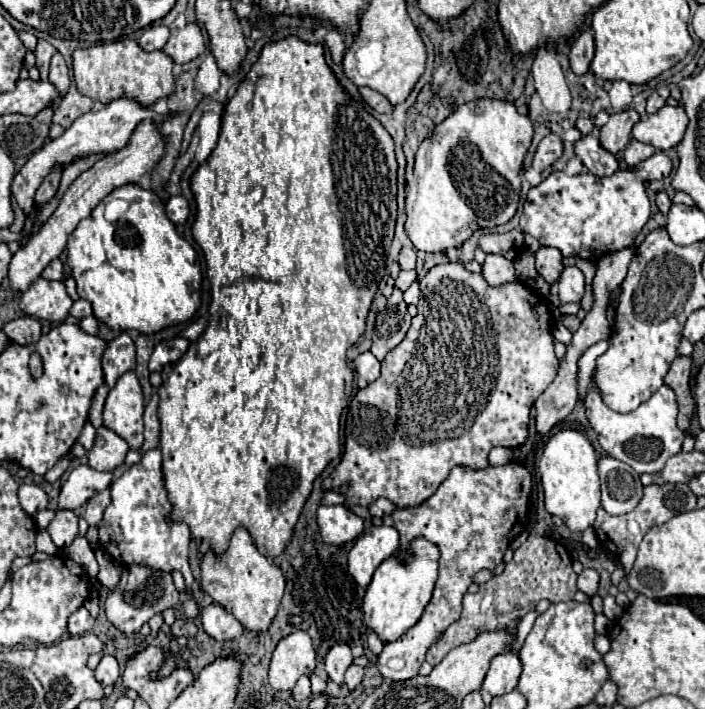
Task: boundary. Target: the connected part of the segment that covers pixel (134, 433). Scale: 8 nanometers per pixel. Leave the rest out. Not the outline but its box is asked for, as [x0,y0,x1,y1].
[104,372,144,446]

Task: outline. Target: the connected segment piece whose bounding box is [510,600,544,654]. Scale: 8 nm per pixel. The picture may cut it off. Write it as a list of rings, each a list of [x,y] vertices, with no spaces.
[[[541,600],[534,610],[529,611],[521,620],[517,628],[517,641],[516,644],[510,646],[510,652],[518,654],[522,647],[526,636],[532,629],[534,622],[538,615],[544,612],[544,600]]]

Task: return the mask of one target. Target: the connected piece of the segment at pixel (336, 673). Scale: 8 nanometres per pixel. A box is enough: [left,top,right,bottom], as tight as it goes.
[324,644,354,684]

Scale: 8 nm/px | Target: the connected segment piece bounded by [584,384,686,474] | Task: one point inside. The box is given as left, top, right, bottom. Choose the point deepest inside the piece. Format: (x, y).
(646, 438)

